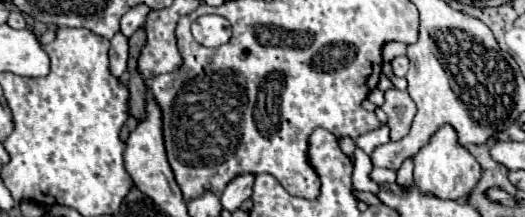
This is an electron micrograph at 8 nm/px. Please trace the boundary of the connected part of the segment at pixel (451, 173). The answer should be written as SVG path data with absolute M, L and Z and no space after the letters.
M442 126L428 142L428 146L424 146L414 156L414 184L426 196L436 196L442 200L460 200L472 194L480 176L482 176L480 164L466 148L458 146L452 126Z

